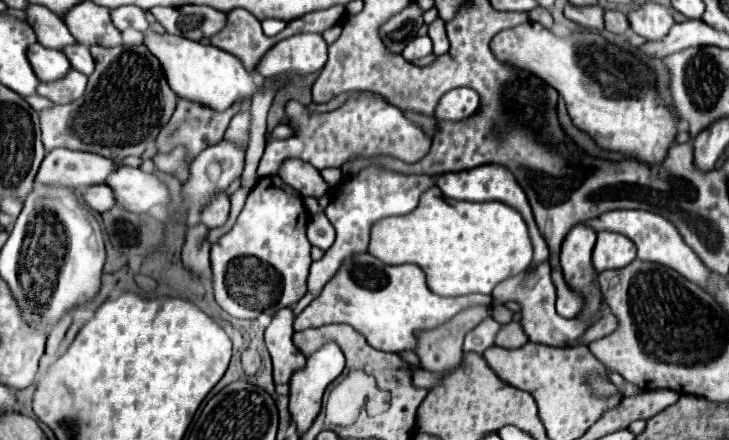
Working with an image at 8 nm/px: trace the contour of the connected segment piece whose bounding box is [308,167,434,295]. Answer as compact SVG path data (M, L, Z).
M368 167L360 171L360 175L344 181L342 191L338 193L336 199L330 201L330 205L324 211L336 229L336 241L320 261L312 263L308 277L308 293L318 295L322 287L332 279L332 275L340 269L340 263L348 255L368 249L372 223L376 223L382 217L410 213L418 205L420 195L432 185L434 179L428 175L394 175L394 171L380 171L378 167Z

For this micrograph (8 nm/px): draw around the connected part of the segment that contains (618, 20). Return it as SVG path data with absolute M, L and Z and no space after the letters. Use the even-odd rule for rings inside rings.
M606 9L604 11L604 27L610 33L628 33L628 19L624 13L614 11L614 9Z

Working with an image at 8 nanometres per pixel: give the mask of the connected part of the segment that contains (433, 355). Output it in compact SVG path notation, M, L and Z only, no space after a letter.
M468 307L460 311L456 319L442 323L434 329L420 331L416 335L414 353L420 359L420 367L432 373L442 373L458 367L462 357L462 341L468 331L472 331L480 321L490 315L490 307Z

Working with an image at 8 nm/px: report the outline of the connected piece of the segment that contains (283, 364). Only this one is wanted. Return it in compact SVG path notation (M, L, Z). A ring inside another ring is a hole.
M280 309L266 329L266 347L274 365L274 383L288 383L290 377L304 369L306 357L292 343L294 313L292 309Z

